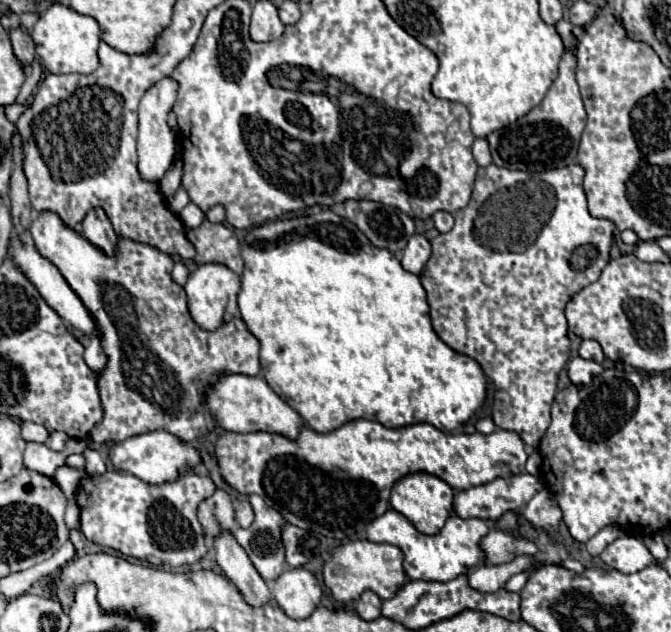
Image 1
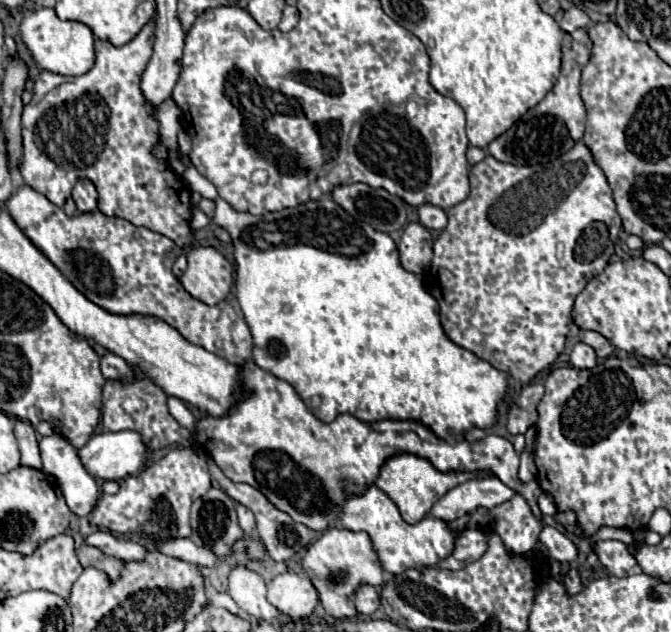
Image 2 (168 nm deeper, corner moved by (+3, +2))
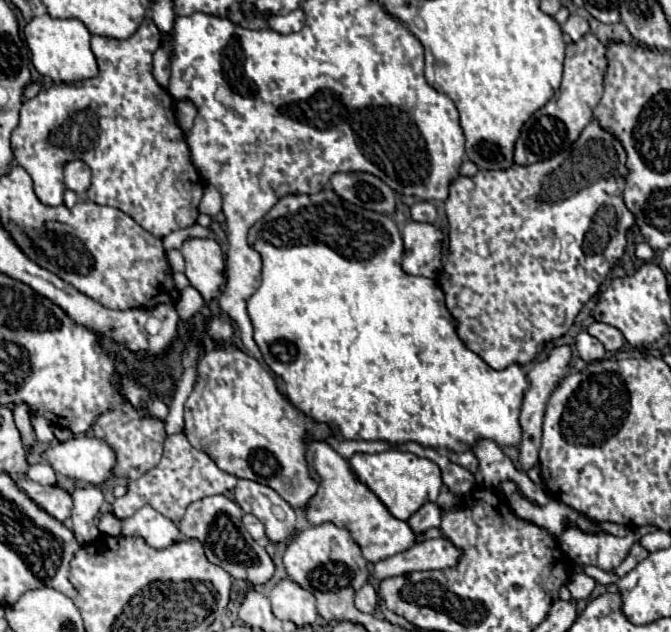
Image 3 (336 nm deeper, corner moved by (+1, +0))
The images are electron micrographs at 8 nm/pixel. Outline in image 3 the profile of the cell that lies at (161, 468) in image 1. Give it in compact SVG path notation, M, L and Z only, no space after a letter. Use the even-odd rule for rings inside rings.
M80 434L68 442L56 444L44 456L56 474L68 476L80 484L102 484L114 476L114 450L96 436Z

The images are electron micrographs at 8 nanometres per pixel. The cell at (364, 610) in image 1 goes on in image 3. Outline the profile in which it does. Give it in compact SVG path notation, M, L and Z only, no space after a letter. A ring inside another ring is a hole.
M364 584L364 586L356 592L356 608L358 608L360 612L372 614L372 612L376 610L376 606L378 606L378 594L376 594L374 586L372 586L372 584Z

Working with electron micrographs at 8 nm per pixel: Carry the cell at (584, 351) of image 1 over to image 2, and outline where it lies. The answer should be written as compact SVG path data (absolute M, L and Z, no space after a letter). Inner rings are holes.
M584 330L584 332L580 332L580 340L582 342L588 342L594 350L596 350L596 354L598 356L610 356L612 354L612 350L614 350L614 346L610 344L610 340L606 338L606 336L602 336L600 332L594 332L594 330Z

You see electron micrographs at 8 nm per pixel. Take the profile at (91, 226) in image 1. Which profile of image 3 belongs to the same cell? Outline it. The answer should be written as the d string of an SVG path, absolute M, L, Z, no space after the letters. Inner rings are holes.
M80 160L68 162L66 168L64 168L64 182L66 182L66 188L76 192L78 196L84 196L86 190L90 188L90 184L92 184L92 172Z

